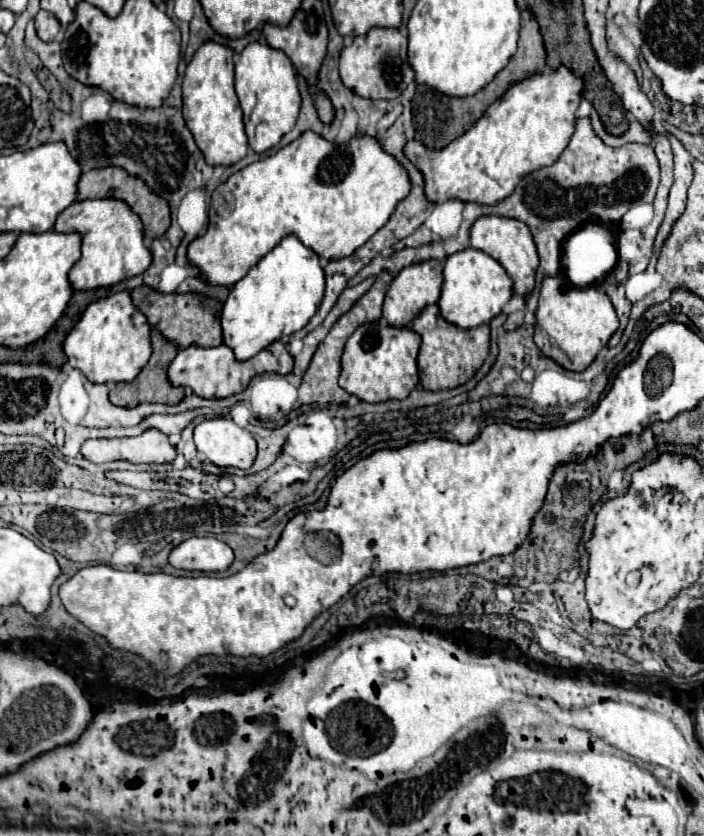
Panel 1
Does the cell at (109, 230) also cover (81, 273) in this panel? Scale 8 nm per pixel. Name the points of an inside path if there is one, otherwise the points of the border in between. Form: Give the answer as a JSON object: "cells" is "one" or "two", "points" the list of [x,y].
{"cells":"one","points":[[97,253]]}

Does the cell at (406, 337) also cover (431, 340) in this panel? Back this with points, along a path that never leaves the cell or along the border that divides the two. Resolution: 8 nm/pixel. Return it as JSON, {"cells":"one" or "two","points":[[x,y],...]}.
{"cells":"two","points":[[411,324],[412,328],[414,328],[414,330],[421,336],[421,346],[419,349],[417,359],[418,372],[421,380],[420,384]]}

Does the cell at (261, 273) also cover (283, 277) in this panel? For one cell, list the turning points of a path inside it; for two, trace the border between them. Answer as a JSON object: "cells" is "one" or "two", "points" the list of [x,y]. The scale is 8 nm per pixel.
{"cells":"one","points":[[272,275]]}

